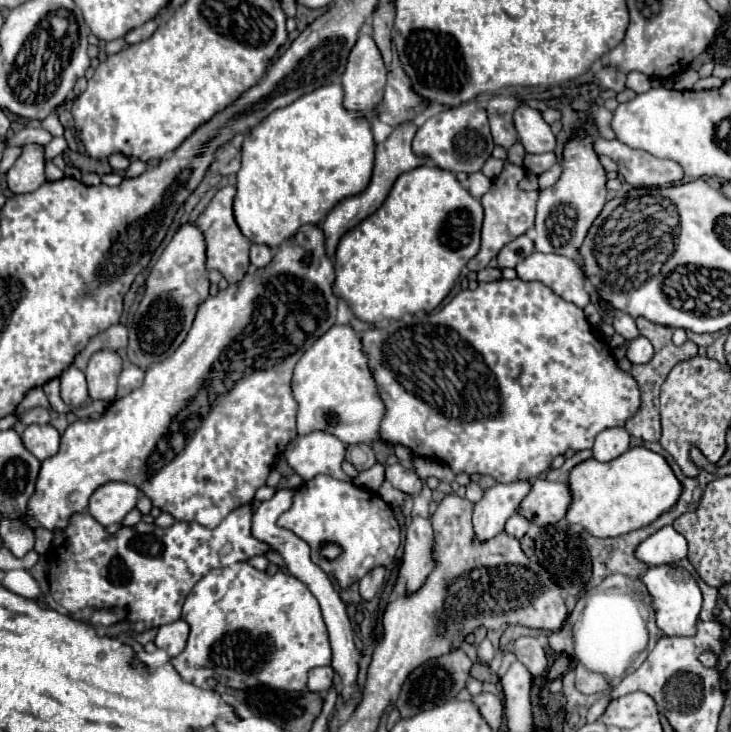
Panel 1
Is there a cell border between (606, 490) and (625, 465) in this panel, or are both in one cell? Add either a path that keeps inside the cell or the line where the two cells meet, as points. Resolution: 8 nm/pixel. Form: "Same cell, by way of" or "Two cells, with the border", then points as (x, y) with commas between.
Same cell, by way of (627, 484)

